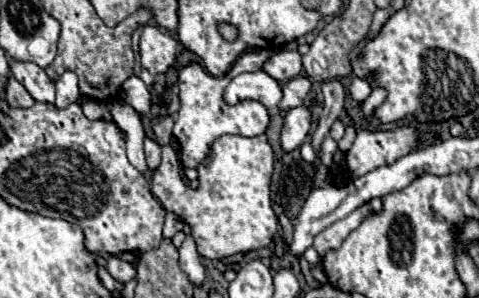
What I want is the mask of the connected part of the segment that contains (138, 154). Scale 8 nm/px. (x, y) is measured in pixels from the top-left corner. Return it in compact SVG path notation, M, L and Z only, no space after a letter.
M113 100L107 102L109 112L113 114L117 126L121 130L125 130L127 134L127 158L129 162L139 170L139 172L149 172L147 164L145 164L145 154L143 154L143 126L141 120L137 116L137 112L123 100Z

